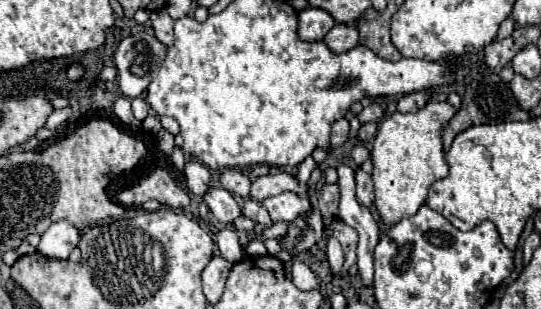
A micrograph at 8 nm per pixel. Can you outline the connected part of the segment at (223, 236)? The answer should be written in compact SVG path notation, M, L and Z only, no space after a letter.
M229 227L221 229L221 231L215 235L215 243L217 243L221 255L223 255L227 261L235 263L235 261L241 259L243 247L241 247L241 243L239 243L239 237L237 237L235 229L229 229Z

